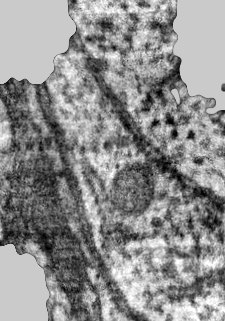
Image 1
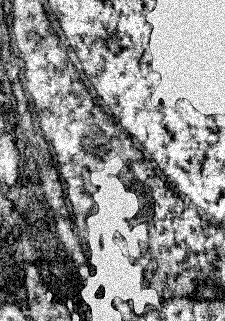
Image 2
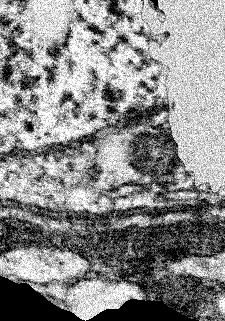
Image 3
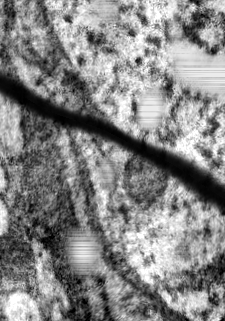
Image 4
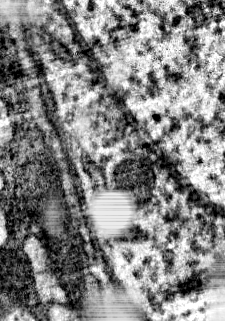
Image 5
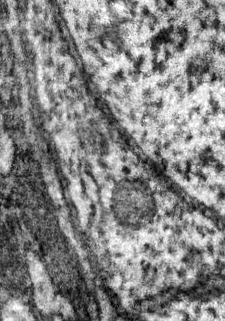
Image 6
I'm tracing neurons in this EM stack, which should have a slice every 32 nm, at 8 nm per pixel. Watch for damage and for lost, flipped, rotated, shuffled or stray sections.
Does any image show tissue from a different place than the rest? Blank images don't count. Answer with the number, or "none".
none

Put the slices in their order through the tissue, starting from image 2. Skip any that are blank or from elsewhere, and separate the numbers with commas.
2, 6, 3, 4, 1, 5

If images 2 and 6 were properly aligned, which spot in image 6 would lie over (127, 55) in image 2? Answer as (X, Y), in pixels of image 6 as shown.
(125, 59)

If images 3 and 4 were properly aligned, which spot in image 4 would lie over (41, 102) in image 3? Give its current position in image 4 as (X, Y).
(141, 86)

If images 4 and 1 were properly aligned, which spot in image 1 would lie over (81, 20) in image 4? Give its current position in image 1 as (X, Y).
(89, 3)

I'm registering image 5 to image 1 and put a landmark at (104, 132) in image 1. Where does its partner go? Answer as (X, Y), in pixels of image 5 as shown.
(100, 127)

